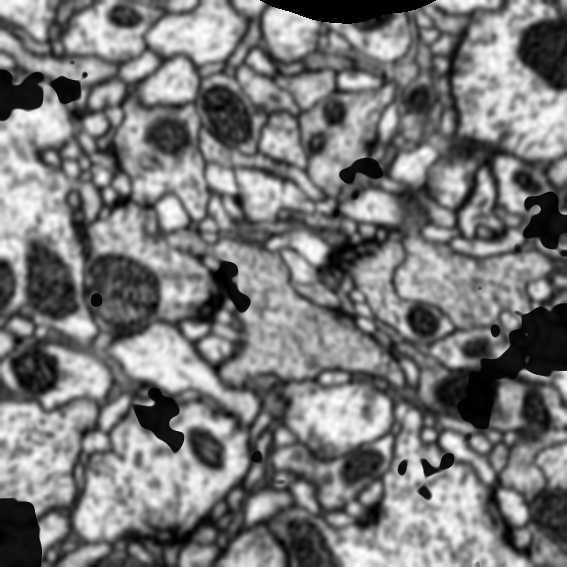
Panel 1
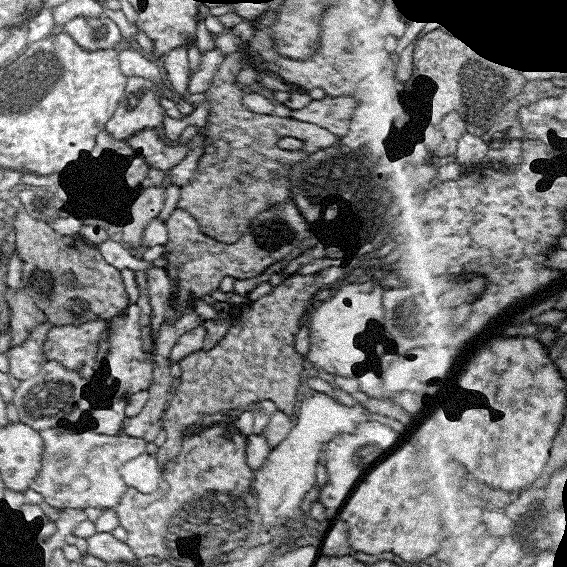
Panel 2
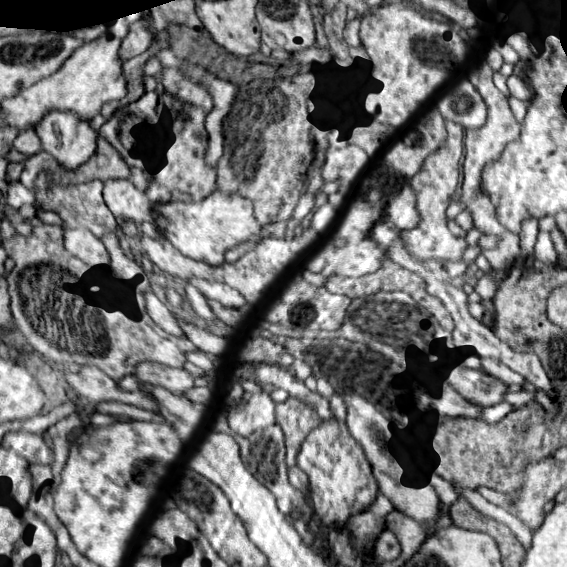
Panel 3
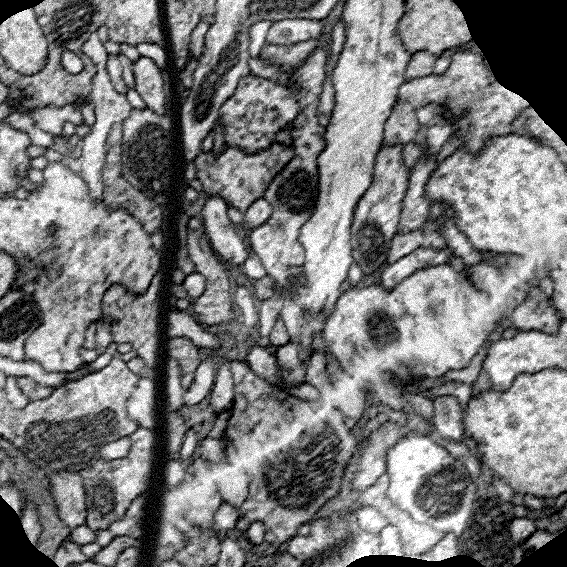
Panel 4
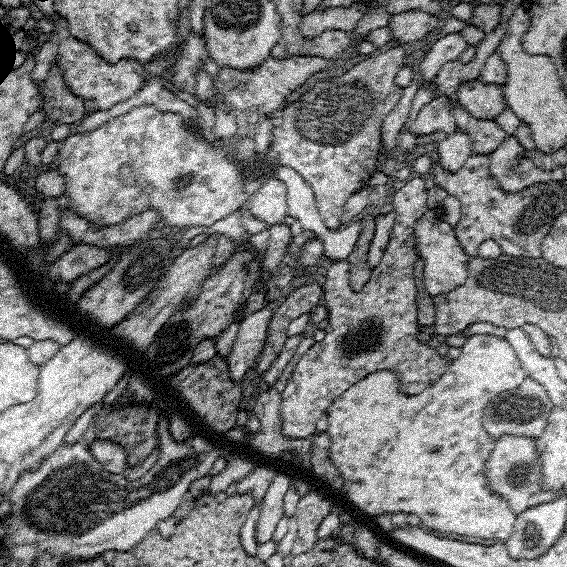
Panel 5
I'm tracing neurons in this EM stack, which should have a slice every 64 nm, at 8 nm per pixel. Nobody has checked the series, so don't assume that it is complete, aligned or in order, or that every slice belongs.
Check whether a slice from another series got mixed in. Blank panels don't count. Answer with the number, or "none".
none

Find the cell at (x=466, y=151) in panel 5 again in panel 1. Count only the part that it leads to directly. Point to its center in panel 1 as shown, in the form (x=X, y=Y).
(x=221, y=180)

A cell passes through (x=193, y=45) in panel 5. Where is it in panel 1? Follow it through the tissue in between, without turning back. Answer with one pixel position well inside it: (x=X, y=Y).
(x=95, y=441)

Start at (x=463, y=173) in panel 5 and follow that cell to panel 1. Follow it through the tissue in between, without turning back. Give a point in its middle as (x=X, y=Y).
(x=282, y=140)

